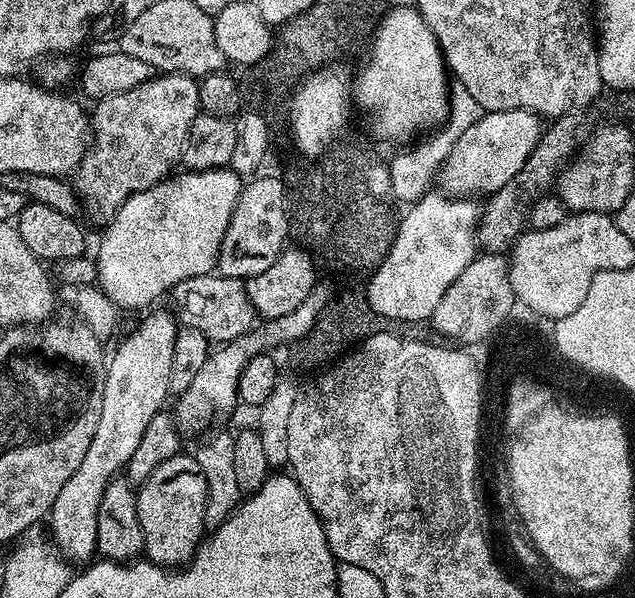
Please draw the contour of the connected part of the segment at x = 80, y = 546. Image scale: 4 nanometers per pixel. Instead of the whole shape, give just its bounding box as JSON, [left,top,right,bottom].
[49,311,180,562]

